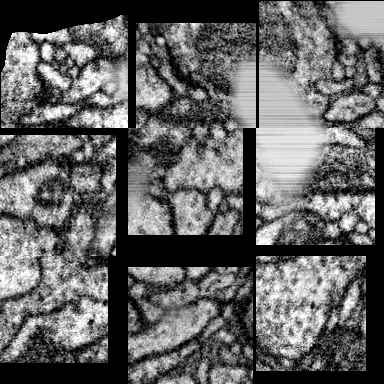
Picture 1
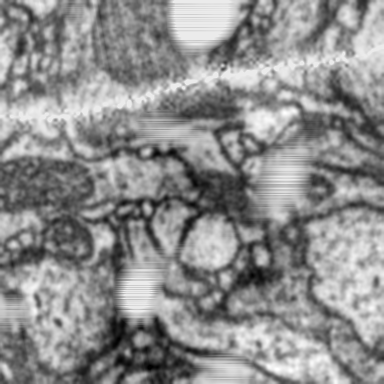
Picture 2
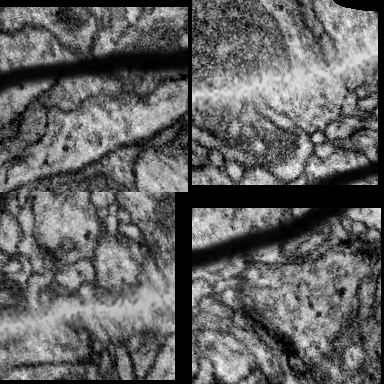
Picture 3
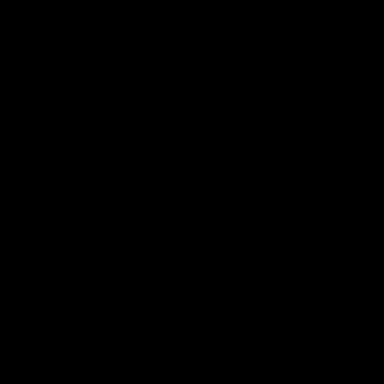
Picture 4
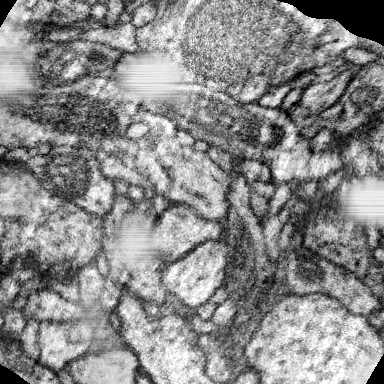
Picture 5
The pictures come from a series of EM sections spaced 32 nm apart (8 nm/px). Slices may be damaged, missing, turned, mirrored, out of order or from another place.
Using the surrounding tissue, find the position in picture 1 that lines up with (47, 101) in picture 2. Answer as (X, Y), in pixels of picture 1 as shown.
(343, 103)

